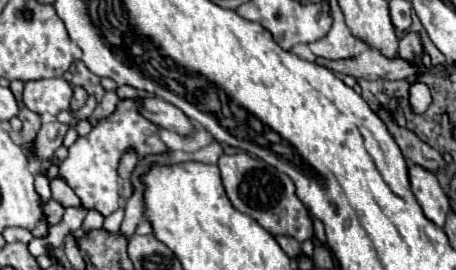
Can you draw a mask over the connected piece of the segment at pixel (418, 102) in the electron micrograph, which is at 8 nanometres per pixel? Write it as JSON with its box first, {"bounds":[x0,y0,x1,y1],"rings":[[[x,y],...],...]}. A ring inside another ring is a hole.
{"bounds":[410,83,432,113],"rings":[[[414,83],[410,87],[410,105],[412,105],[414,113],[424,113],[428,109],[430,101],[432,101],[432,97],[424,83]]]}

